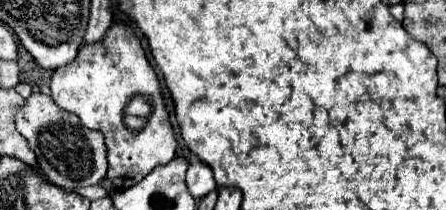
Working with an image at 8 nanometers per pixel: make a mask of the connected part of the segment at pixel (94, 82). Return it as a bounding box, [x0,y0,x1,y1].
[50,21,178,189]

